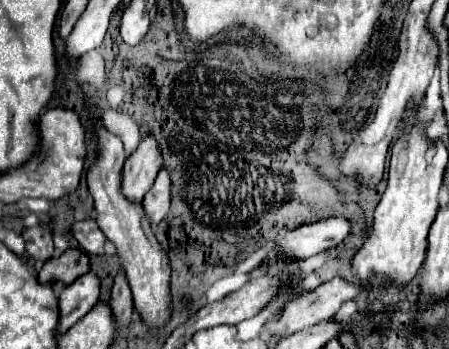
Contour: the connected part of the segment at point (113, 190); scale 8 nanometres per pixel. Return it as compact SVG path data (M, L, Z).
M100 123L96 125L96 137L100 145L100 155L96 163L88 171L88 189L94 199L94 207L98 211L98 225L104 235L116 245L120 263L130 281L130 289L134 295L134 307L142 317L142 323L148 329L162 329L172 315L172 295L170 295L170 263L164 249L158 249L158 241L154 237L152 225L144 213L142 203L128 199L122 193L122 167L126 161L126 153L122 141L108 133Z

